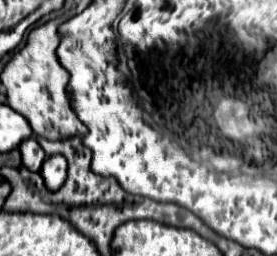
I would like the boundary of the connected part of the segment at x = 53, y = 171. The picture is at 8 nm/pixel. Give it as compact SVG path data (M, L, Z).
M55 154L51 158L47 158L43 162L41 168L41 176L45 178L45 184L49 190L57 190L61 188L61 184L65 184L65 176L67 176L67 160L61 154Z

